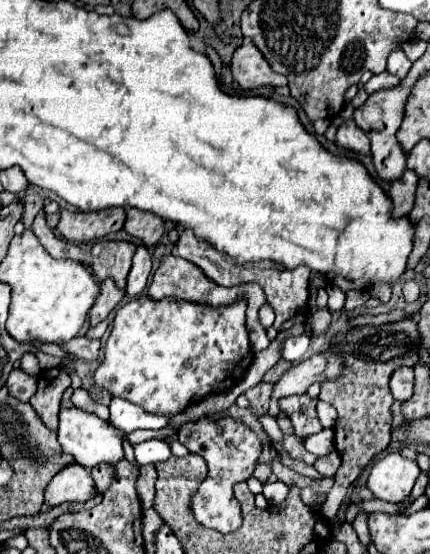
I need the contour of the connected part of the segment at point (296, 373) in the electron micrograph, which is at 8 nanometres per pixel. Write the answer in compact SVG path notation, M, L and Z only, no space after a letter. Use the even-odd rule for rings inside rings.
M324 352L324 354L314 354L312 358L294 364L274 384L268 414L278 416L278 412L280 412L278 400L280 398L286 398L286 396L292 396L292 394L306 394L310 384L336 378L340 374L340 370L344 370L344 364L340 360L342 360L340 354Z

